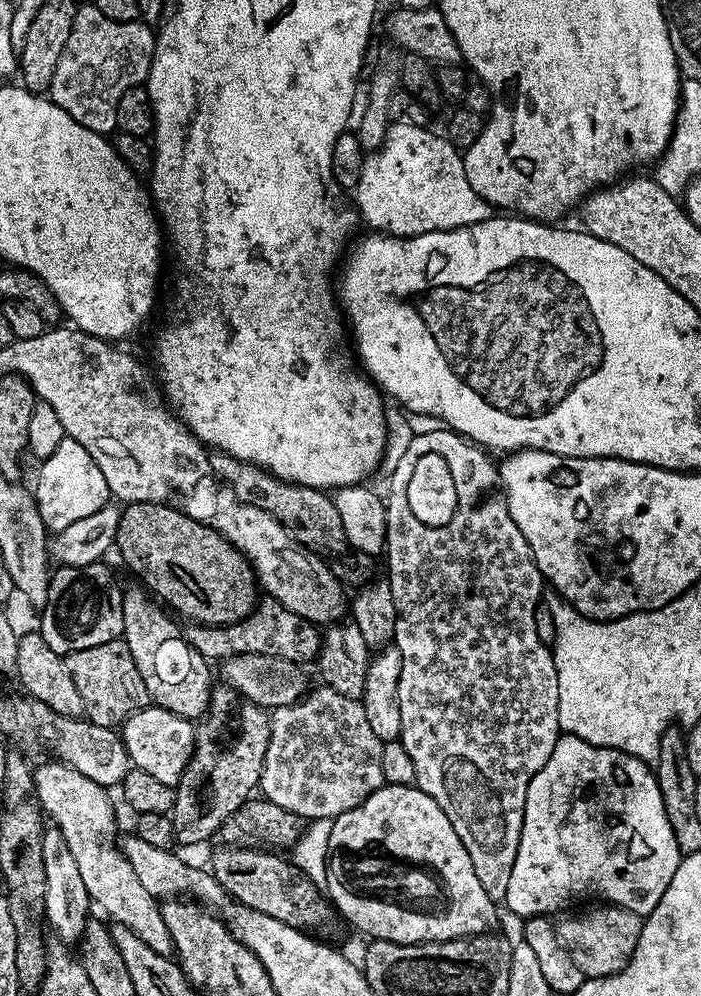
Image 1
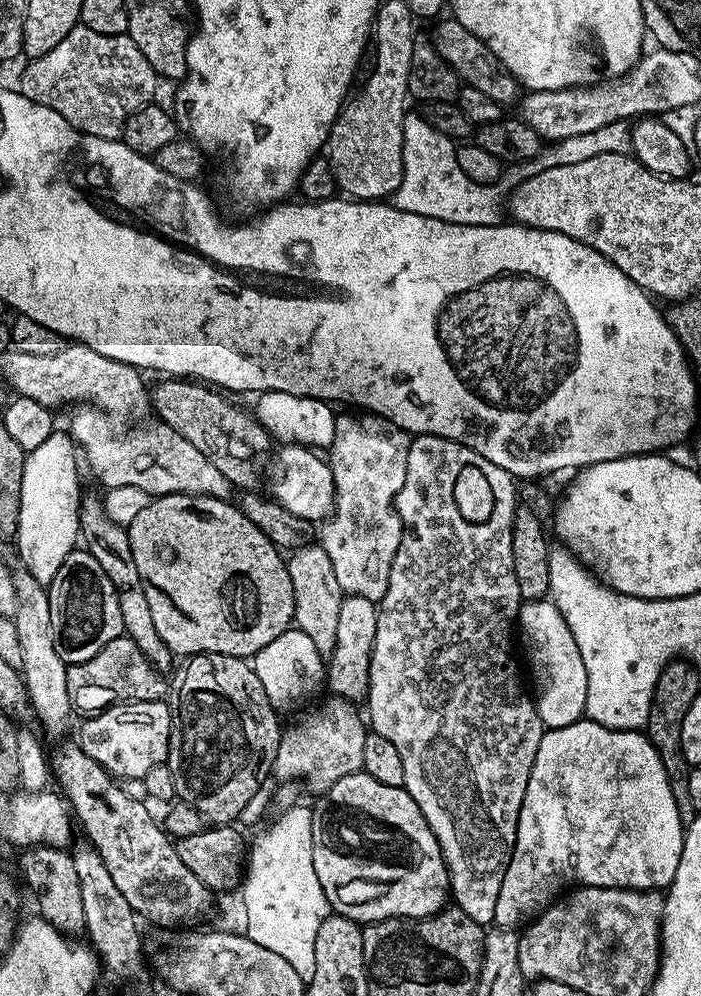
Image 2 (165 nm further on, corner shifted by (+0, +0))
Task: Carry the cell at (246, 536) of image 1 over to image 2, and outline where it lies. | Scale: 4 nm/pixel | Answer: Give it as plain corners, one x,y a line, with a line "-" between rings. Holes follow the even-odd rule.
80,406
75,410
77,412
73,414
72,421
66,425
67,431
76,441
83,459
84,456
88,459
93,474
104,483
105,489
134,486
148,493
152,498
183,492
185,496
213,496
219,500
228,500
231,492
234,492
234,486
226,478
226,474
222,474
222,470
218,470
218,466
214,466
214,462
210,462
210,458
206,458
206,454
198,451
191,442
186,442
182,434
170,430
170,426
153,422
145,428
132,426
134,428
129,432
120,432
116,436
115,430
112,429
113,421
102,409
95,406

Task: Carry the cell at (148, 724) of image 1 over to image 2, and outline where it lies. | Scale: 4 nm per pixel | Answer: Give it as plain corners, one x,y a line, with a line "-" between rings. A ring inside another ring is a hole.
130,700
111,704
103,712
97,712
80,728
80,749
101,764
116,778
138,779
151,768
165,763
168,743
172,733
171,707
164,700

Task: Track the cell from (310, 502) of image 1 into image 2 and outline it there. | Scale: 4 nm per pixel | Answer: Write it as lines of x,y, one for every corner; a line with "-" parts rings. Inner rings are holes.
164,378
161,381
157,388
151,389
151,407
155,415
160,415
157,416
159,423
170,426
170,430
182,434
186,442
191,442
198,451
206,454
206,458
210,458
210,462
214,462
214,466
218,466
237,489
255,489
256,456
266,455
268,447
274,444
255,415
231,404
227,400
229,397
215,387
187,378

